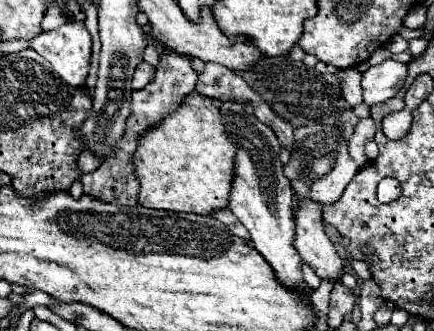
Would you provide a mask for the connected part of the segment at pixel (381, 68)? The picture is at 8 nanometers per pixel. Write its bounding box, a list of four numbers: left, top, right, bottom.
[361,59,407,105]

